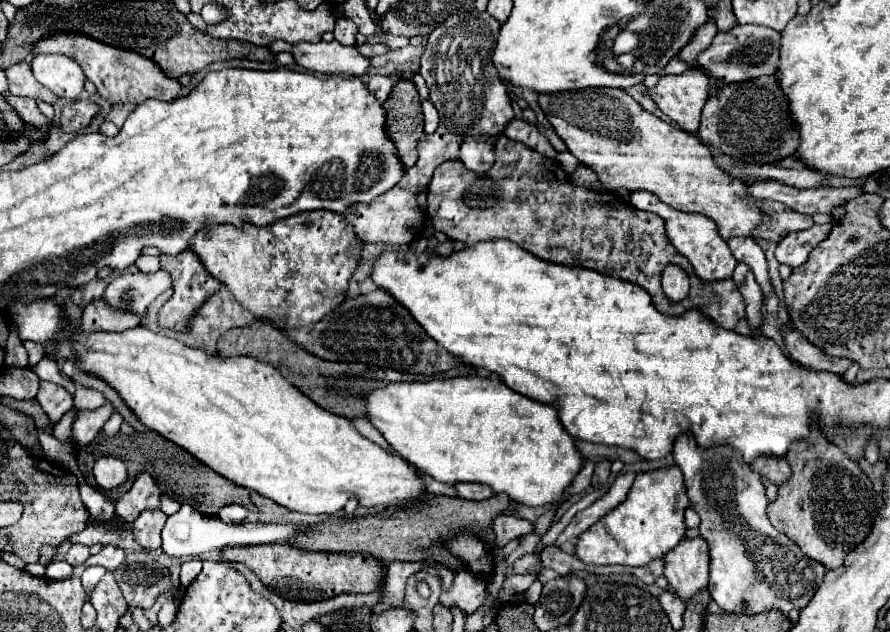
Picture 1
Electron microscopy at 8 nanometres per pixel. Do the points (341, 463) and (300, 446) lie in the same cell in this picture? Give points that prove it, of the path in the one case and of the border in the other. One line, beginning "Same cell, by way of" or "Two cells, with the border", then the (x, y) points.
Same cell, by way of (340, 456)

